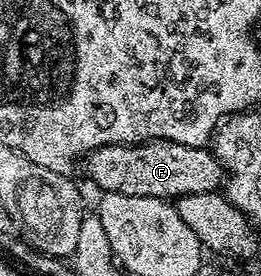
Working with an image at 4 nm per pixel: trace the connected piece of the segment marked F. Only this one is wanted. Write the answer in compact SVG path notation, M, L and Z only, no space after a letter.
M152 139L149 143L117 143L97 147L85 156L86 171L99 187L99 192L124 193L136 197L156 197L176 201L188 193L218 191L224 183L224 172L213 150L189 147L167 139Z

